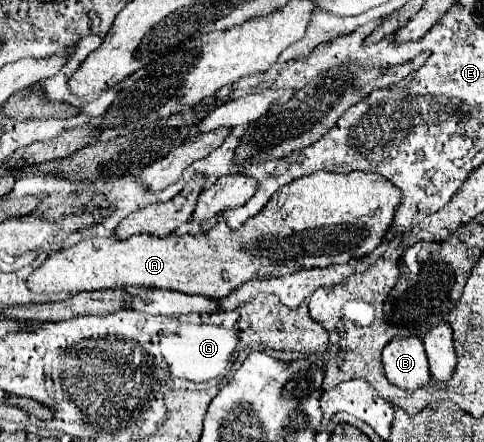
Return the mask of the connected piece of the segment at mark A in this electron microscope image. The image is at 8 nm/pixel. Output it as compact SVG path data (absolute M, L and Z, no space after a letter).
M354 170L348 174L336 172L314 172L282 186L262 208L260 214L246 220L240 230L230 230L220 220L212 230L202 234L168 234L164 238L136 234L122 242L114 238L84 238L70 248L54 252L46 262L36 268L28 278L28 288L36 294L70 294L94 292L106 288L128 288L128 286L158 286L178 290L184 294L200 294L208 298L224 298L248 280L268 280L274 276L292 274L308 268L324 268L332 264L348 264L350 260L366 258L378 248L394 220L396 208L400 206L402 190L396 188L388 178Z

